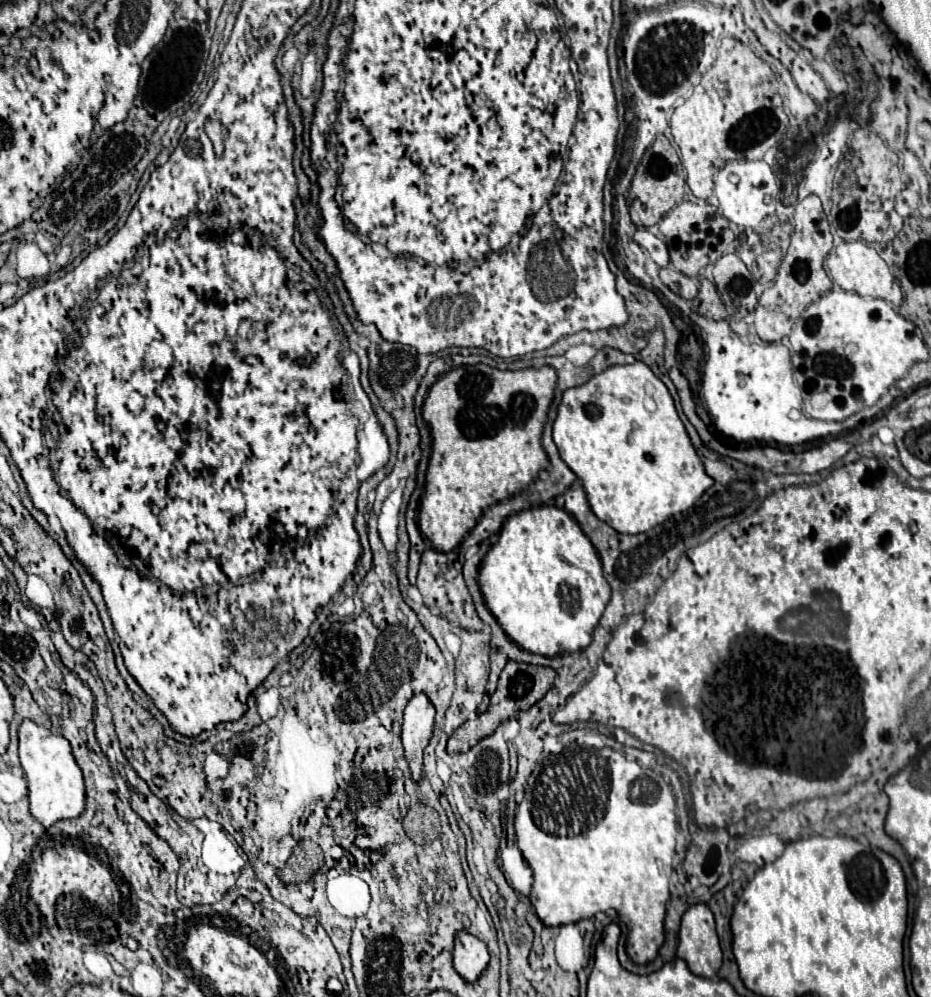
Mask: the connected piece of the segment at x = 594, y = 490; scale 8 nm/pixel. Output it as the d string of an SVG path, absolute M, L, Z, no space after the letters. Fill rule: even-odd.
M643 361L613 365L599 375L593 375L585 385L567 389L553 423L553 439L561 459L583 483L593 513L619 533L637 535L649 531L651 521L651 529L659 525L659 515L664 523L675 513L689 511L713 485L713 479L705 473L705 465L677 415L673 397L665 383Z

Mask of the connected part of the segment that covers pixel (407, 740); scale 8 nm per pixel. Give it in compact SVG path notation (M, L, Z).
M415 695L405 707L405 723L403 723L403 747L405 759L411 767L413 781L423 779L423 751L433 735L435 725L435 707L427 699L427 695Z

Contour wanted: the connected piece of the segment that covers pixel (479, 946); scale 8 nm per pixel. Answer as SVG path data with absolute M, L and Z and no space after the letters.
M467 931L457 933L453 949L453 965L457 973L467 981L475 981L485 971L487 963L489 963L487 945Z

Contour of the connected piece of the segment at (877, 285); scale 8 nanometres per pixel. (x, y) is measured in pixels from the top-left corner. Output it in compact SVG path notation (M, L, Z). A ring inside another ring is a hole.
M845 241L837 245L837 249L833 251L833 257L831 255L827 257L827 267L829 267L829 277L847 291L857 291L859 295L865 295L865 297L887 299L893 305L901 305L903 301L901 285L891 273L889 265L877 255L877 251L871 245L863 241Z

